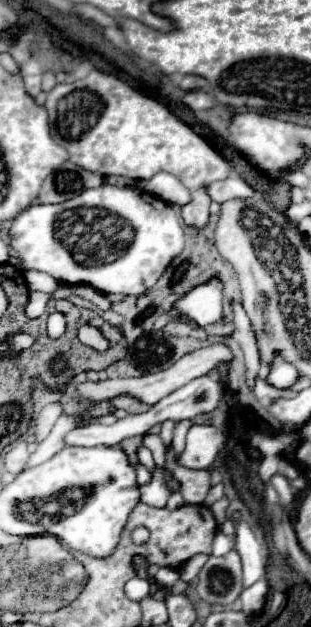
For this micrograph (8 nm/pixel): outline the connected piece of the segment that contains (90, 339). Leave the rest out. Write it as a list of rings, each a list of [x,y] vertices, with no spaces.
[[[89,324],[82,326],[78,330],[77,336],[82,344],[86,344],[98,352],[104,352],[108,348],[108,340],[96,327]]]

